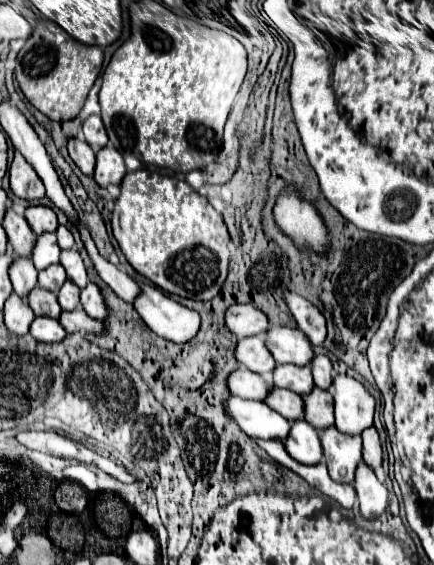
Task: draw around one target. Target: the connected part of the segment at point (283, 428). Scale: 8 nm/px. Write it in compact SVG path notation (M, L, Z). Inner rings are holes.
M228 397L224 401L224 409L226 415L236 421L248 437L278 439L286 437L290 431L290 423L262 401L244 401L240 397Z

